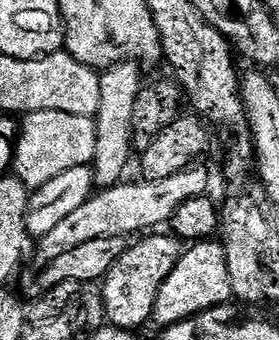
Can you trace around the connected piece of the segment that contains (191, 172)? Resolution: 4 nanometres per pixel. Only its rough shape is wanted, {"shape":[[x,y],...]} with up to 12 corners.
{"shape":[[199,167],[96,191],[38,241],[44,261],[166,225],[208,195]]}

